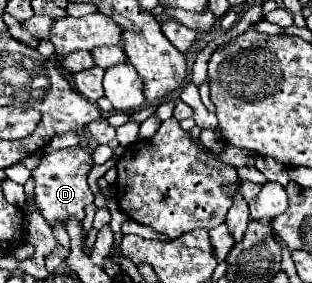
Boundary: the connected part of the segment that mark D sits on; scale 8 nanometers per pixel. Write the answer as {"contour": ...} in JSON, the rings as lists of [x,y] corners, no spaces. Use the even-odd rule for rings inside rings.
{"contour":[[[68,147],[68,149],[60,149],[54,151],[50,155],[46,155],[44,159],[40,159],[38,169],[32,171],[32,177],[36,181],[36,203],[40,207],[42,217],[52,225],[54,219],[64,221],[66,217],[78,217],[84,219],[84,209],[86,205],[94,203],[94,193],[88,187],[88,173],[92,169],[92,157],[90,153],[86,153],[82,147]]]}

